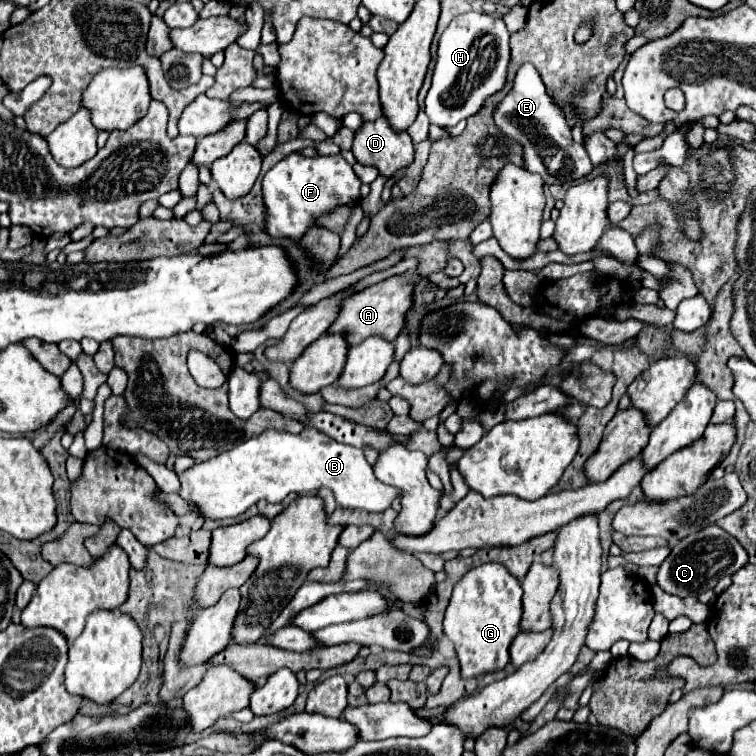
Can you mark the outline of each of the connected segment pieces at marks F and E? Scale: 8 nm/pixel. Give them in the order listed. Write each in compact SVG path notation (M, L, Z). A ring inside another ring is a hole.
M292 152L270 168L262 180L264 204L268 206L266 228L270 236L302 238L306 228L316 224L320 214L360 198L360 184L360 178L340 154L306 158L300 152Z
M522 64L520 70L514 76L514 86L512 90L504 96L504 100L496 106L494 110L494 124L512 140L522 144L524 150L524 164L530 172L536 172L542 176L544 184L556 184L556 182L572 182L578 178L584 178L592 172L592 162L588 160L588 154L584 150L584 144L576 144L570 134L570 126L566 122L566 114L562 106L554 100L554 96L548 96L546 86L536 72L532 64ZM528 132L532 134L528 136ZM548 146L562 152L562 172L560 178L558 174L552 174L548 170L548 162L552 160L552 150Z

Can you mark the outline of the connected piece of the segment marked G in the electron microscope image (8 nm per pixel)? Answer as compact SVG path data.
M482 564L468 570L464 580L456 582L446 616L444 634L456 646L462 676L472 678L484 672L502 670L508 662L508 648L520 632L522 616L522 588L502 564Z

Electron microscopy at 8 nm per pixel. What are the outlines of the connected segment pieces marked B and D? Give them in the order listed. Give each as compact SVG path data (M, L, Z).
M270 428L216 458L196 462L180 474L180 482L180 496L194 502L206 518L240 516L258 500L278 504L292 492L308 494L320 488L330 488L338 506L348 510L384 512L400 498L398 488L376 480L360 448L336 442L318 428L304 428L300 434Z
M386 116L362 122L354 132L352 152L360 164L376 166L380 174L394 176L414 160L414 144L408 132L396 132Z

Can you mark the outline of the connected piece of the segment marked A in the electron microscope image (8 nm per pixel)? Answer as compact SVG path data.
M392 276L388 280L382 280L374 286L364 288L362 292L354 292L342 302L342 308L334 320L334 324L326 330L326 334L342 334L348 346L356 346L368 336L380 336L388 342L392 342L404 324L404 314L410 308L410 294L420 284L418 276Z

